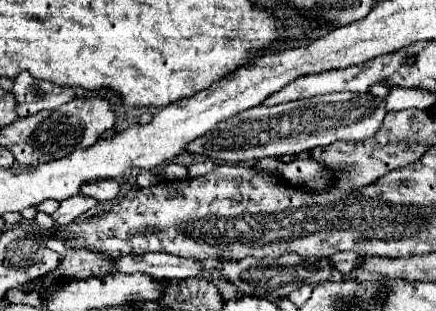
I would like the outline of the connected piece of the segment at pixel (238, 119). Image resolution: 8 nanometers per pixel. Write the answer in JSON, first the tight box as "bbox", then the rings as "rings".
{"bbox":[186,93,386,163],"rings":[[[326,93],[310,99],[280,103],[274,107],[256,105],[230,119],[224,119],[202,137],[186,145],[188,153],[206,155],[212,161],[240,163],[262,157],[298,155],[314,147],[326,147],[334,141],[360,141],[370,139],[382,127],[386,115],[386,101],[372,93]]]}

